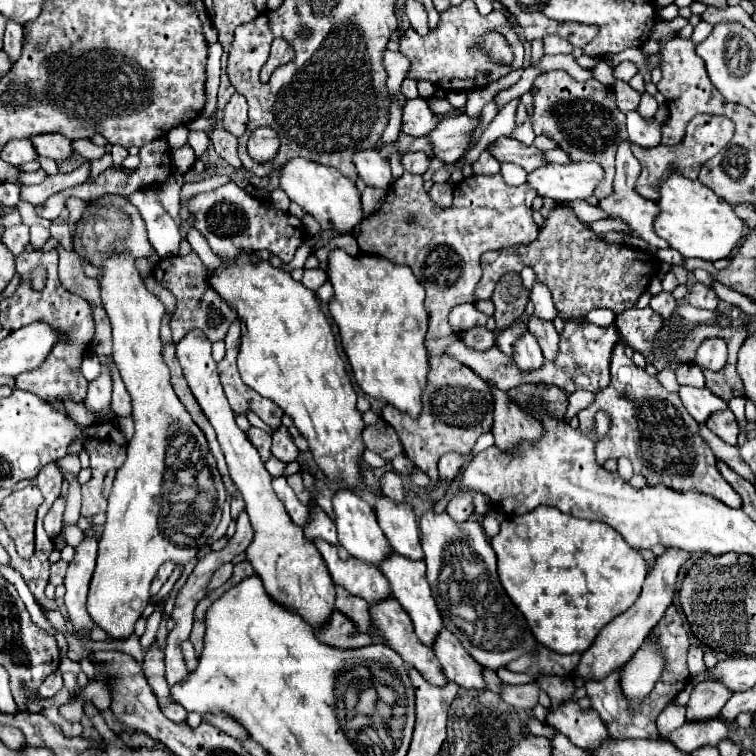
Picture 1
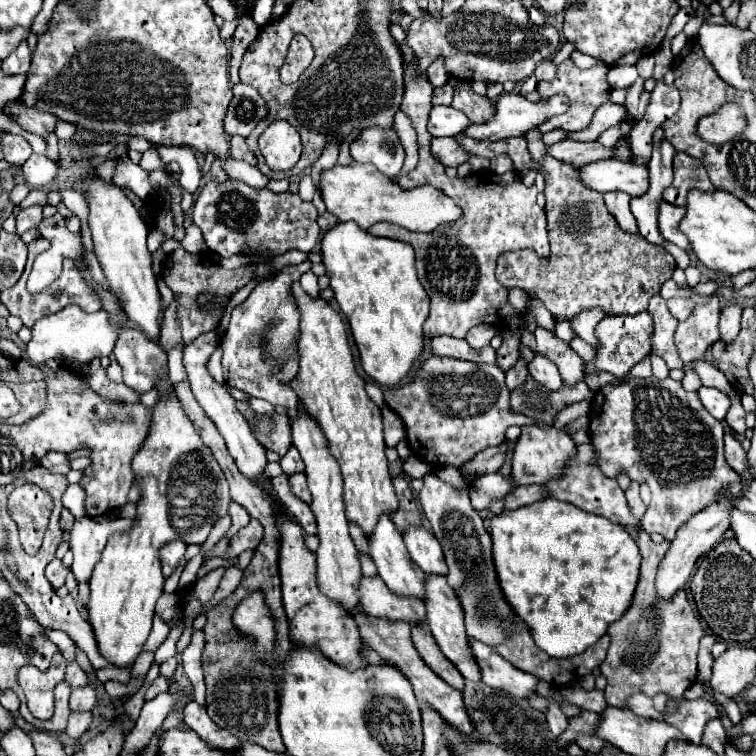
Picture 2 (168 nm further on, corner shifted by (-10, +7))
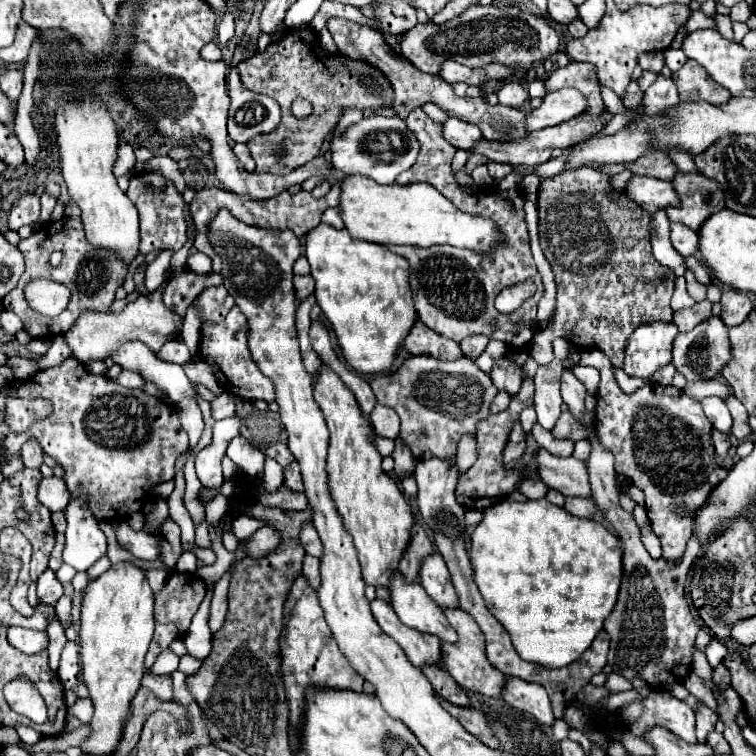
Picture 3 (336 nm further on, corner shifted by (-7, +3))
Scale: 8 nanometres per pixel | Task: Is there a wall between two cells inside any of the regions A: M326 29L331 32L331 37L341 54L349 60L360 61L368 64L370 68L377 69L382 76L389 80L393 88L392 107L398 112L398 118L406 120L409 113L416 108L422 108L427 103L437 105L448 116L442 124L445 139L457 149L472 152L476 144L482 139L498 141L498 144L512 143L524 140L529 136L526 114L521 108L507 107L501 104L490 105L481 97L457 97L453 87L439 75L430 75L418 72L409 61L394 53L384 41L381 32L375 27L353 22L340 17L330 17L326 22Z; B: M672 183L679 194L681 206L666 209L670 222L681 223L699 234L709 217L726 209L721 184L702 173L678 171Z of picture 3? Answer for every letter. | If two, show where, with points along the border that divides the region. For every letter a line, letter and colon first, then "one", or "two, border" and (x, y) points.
A: two, border (448, 118), (456, 117), (474, 124), (484, 137)
B: one

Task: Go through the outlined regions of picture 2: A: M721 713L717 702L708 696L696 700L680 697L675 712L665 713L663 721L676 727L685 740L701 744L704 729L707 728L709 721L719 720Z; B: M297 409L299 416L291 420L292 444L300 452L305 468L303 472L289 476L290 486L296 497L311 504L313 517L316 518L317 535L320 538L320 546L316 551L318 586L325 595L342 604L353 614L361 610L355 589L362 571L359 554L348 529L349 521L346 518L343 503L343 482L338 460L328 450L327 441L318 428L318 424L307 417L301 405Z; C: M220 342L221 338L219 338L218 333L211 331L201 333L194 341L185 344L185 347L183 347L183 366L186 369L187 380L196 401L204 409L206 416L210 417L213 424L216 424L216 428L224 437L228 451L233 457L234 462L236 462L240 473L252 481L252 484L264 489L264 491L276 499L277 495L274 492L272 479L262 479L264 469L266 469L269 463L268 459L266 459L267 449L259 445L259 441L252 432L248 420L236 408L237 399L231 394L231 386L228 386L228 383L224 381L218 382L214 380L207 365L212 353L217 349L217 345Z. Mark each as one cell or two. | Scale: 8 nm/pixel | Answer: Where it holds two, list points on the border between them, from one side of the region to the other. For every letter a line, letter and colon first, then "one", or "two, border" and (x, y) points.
A: one
B: two, border (304, 471), (307, 487), (311, 503)
C: one

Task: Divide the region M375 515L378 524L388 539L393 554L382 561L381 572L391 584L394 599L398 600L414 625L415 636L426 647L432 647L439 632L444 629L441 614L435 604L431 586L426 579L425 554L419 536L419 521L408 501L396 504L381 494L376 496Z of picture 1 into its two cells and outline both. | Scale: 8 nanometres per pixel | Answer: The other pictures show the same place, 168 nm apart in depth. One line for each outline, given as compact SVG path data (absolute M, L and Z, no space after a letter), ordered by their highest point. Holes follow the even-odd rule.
M381 494L376 496L375 515L393 552L408 560L425 561L419 536L419 521L408 501L396 504Z
M393 552L389 559L382 561L380 570L391 584L394 599L398 600L408 617L411 618L415 636L418 636L420 642L425 644L426 647L432 647L434 641L438 638L439 632L444 629L444 624L435 604L431 586L426 579L427 567L425 561L408 560L408 557L399 556L397 552Z

